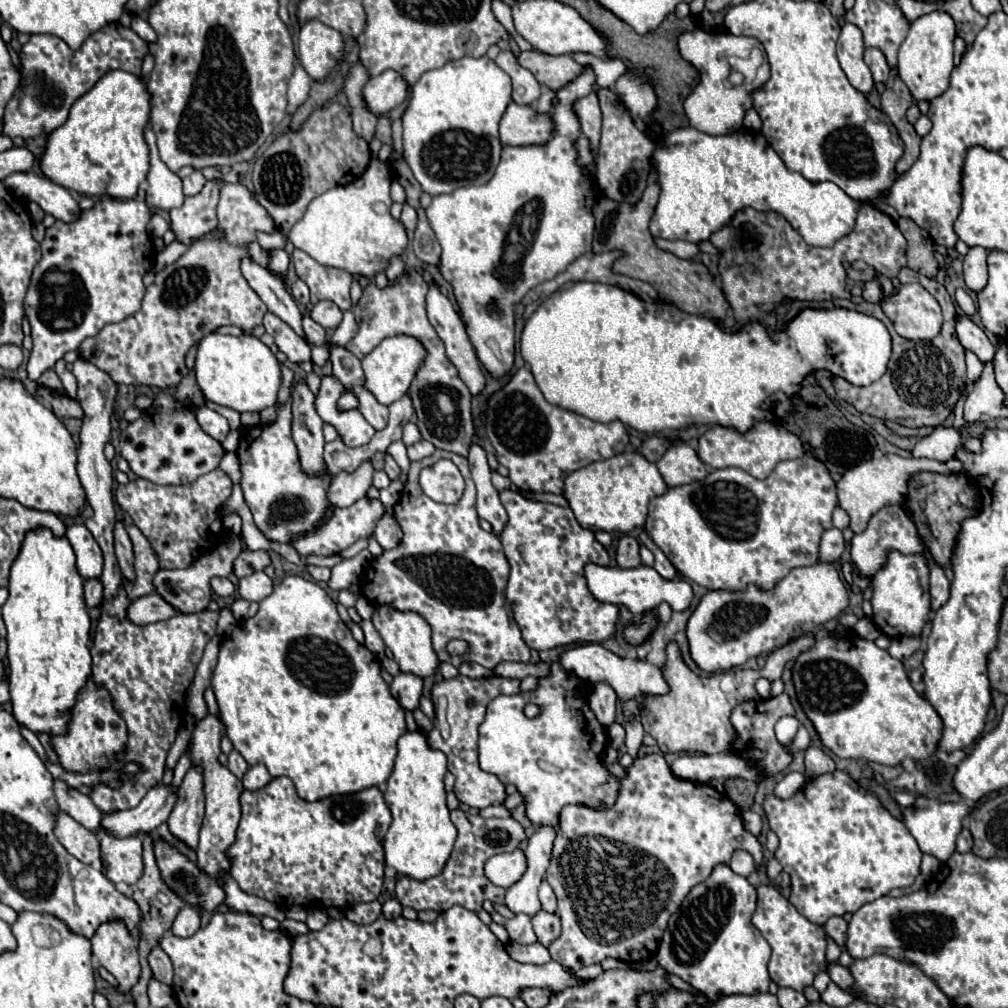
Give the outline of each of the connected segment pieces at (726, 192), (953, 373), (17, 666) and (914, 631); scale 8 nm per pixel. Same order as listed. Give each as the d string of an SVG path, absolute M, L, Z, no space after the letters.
M694 127L676 129L662 137L662 145L658 145L652 157L656 159L656 165L658 165L662 191L654 209L654 217L650 221L650 233L662 239L682 239L690 243L706 241L710 239L712 233L724 227L724 223L728 223L728 219L732 219L732 215L738 209L752 207L756 211L780 213L802 235L802 239L808 245L830 247L854 229L858 209L866 203L866 201L848 197L832 181L812 183L804 179L800 173L790 173L784 167L784 161L778 157L778 153L768 145L764 135L756 131L738 131L738 133L714 137L708 133L696 131Z
M904 267L898 275L898 281L900 283L922 283L922 287L938 299L942 313L944 313L942 333L928 343L926 341L906 341L894 331L890 321L886 319L884 323L892 335L892 357L888 363L888 371L876 383L870 383L866 387L856 387L838 375L832 375L836 397L840 401L848 401L860 413L868 413L880 419L896 421L908 427L922 427L922 425L936 427L936 425L942 425L944 419L954 409L960 397L960 389L964 389L964 381L966 381L964 347L960 345L956 331L954 331L956 307L954 307L952 297L944 289L944 285L940 285L936 279L924 277Z
M36 527L26 533L20 553L10 567L8 601L2 607L4 625L8 631L8 665L10 665L10 695L14 719L34 733L60 735L68 727L68 711L76 703L80 687L84 687L92 657L90 657L90 615L84 603L84 579L76 569L76 557L70 541L56 537L48 527Z
M894 551L888 557L888 563L882 571L876 573L872 579L872 607L874 615L872 621L878 625L878 629L898 635L910 635L918 637L928 623L930 615L930 595L928 595L928 563L924 555L902 555Z

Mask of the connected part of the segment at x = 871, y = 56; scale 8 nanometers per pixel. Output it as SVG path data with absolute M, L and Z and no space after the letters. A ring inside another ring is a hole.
M868 47L868 49L866 49L866 53L864 53L864 61L866 61L866 65L870 67L872 77L874 77L874 81L876 81L876 83L884 83L884 81L888 79L890 67L888 67L888 63L886 63L886 59L884 59L882 51Z

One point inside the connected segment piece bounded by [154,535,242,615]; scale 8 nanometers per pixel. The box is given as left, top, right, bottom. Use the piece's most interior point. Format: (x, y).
(186, 590)

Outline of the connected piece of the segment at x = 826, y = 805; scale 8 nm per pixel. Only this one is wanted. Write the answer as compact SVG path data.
M844 771L818 775L806 781L804 787L790 799L768 795L764 799L764 813L770 831L774 831L780 839L774 857L790 875L788 901L798 909L800 915L804 915L812 923L824 925L832 915L854 913L864 903L886 895L894 887L910 887L920 875L922 851L918 849L906 825L900 819L892 817L872 791L862 789Z

